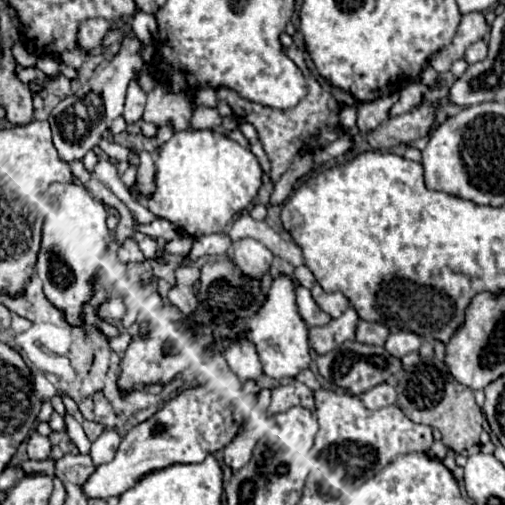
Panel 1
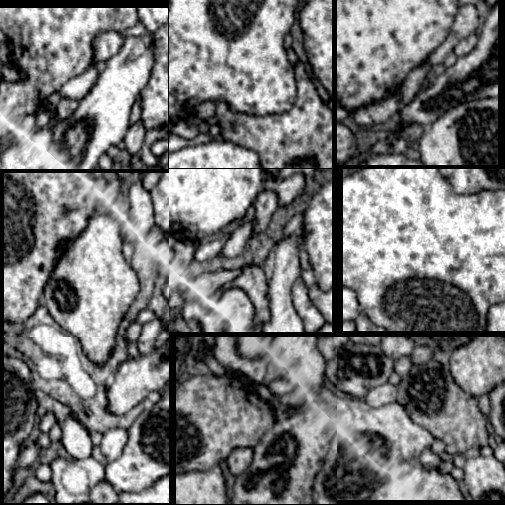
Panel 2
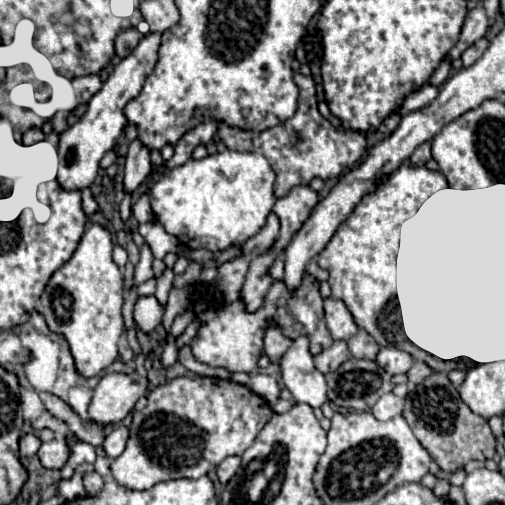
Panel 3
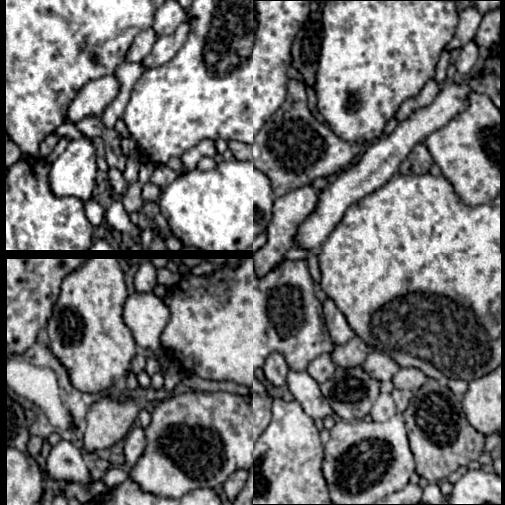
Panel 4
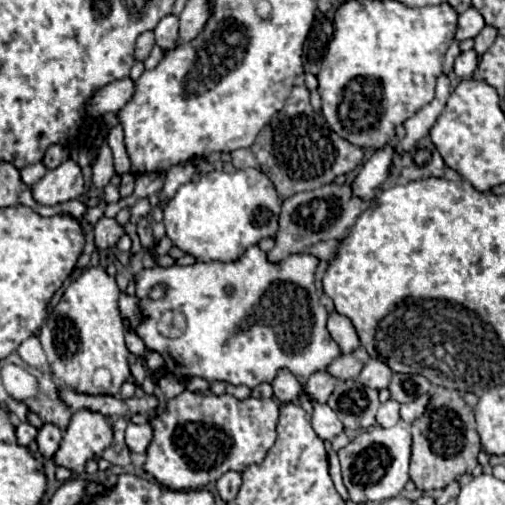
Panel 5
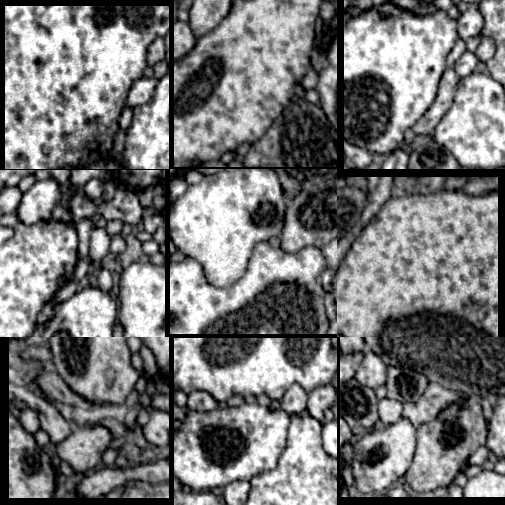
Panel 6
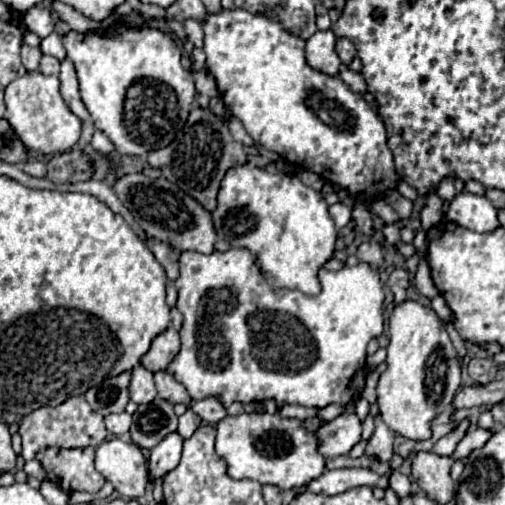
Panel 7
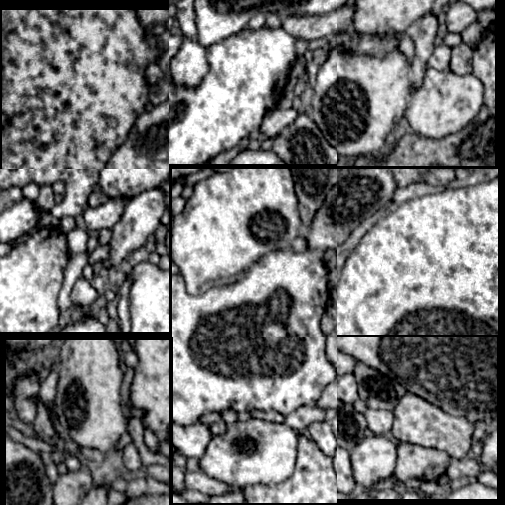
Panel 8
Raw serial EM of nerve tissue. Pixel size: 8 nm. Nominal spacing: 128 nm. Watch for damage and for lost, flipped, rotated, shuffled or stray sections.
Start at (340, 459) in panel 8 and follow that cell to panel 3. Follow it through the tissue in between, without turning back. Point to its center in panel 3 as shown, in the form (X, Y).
(308, 385)

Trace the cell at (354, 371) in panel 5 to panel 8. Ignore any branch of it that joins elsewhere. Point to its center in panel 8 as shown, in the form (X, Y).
(336, 395)

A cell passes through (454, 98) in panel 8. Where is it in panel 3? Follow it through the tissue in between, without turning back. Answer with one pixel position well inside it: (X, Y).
(490, 151)

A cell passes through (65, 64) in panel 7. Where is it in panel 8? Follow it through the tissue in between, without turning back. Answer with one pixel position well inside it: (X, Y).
(423, 33)

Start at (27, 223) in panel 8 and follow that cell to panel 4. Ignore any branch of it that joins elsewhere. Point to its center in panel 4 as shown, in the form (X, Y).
(73, 174)

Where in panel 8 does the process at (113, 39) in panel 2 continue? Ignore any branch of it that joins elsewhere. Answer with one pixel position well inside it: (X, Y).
(170, 45)

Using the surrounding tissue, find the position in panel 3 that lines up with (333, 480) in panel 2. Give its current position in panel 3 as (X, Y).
(323, 479)

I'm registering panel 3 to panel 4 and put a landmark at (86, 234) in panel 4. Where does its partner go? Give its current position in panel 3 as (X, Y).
(81, 237)

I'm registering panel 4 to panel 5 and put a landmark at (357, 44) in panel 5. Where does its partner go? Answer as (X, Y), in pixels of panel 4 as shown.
(352, 44)

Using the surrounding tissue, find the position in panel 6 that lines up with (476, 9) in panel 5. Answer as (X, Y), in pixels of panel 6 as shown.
(483, 9)

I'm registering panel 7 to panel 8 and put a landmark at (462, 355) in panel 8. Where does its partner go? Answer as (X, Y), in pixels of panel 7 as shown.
(33, 362)

